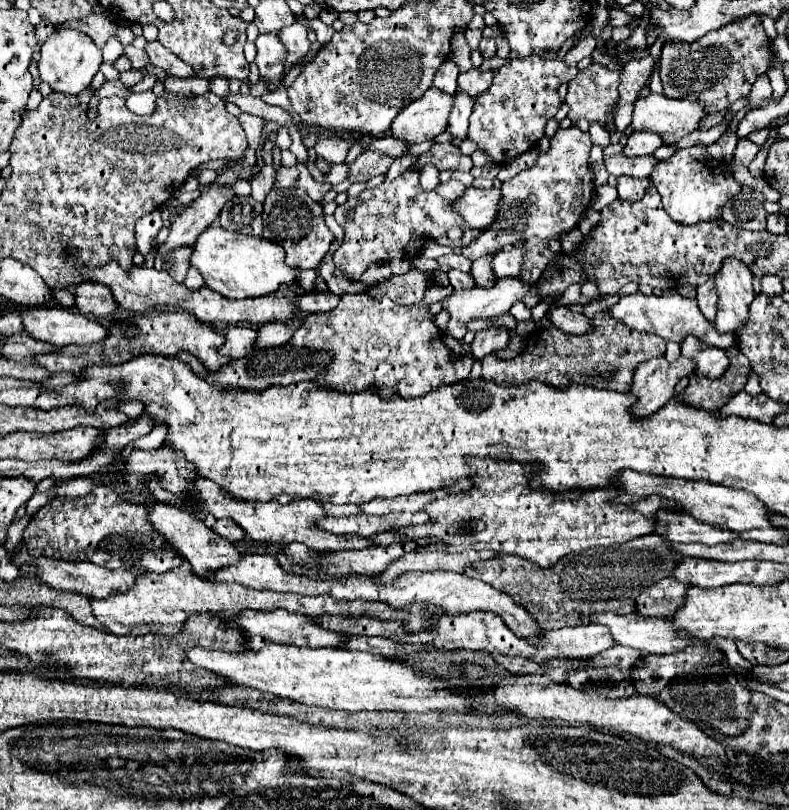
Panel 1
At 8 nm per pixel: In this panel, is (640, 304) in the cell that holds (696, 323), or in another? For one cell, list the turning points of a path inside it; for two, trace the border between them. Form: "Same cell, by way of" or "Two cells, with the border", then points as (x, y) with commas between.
Same cell, by way of (671, 308)

